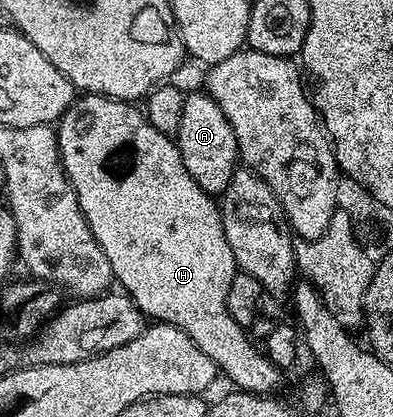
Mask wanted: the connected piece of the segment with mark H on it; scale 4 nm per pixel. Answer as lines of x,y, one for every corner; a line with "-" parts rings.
83,94
76,97
75,103
59,119
57,133
60,160
64,172
67,173
67,179
71,181
71,187
77,192
81,212
89,224
97,244
101,244
101,250
105,252
105,258
109,260
114,281
118,285
119,282
123,285
120,287
135,301
137,308
144,316
155,322
164,322
170,326
181,328
181,332
185,332
185,336
189,336
189,340
193,340
193,344
197,344
197,348
201,348
201,352
205,352
205,356
209,356
209,360
213,360
216,371
222,377
224,374
235,385
232,387
236,391
245,394
274,395
278,391
275,389
282,384
283,378
285,378
284,371
274,366
260,347
258,350
254,346
256,343
253,341
252,335
248,333
244,326
237,324
226,306
226,300
229,299
229,288
233,284
237,267
233,256
233,248
229,248
229,240
225,240
225,228
223,227
223,215
220,207
217,205
216,199
212,195
205,193
197,184
197,180
193,180
193,176
189,176
189,168
185,168
185,160
181,160
181,152
176,139
157,132
157,128
153,128
153,124
149,124
146,113
140,107
138,110
137,107
138,105
121,102
117,98
107,98
103,94

